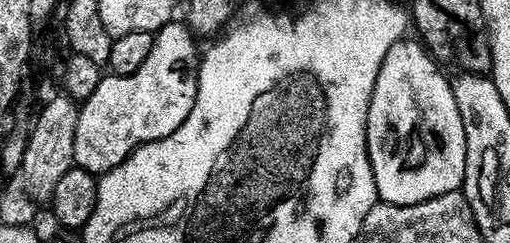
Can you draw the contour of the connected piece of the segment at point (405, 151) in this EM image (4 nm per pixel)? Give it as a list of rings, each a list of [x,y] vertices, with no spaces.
[[[403,39],[388,55],[376,83],[370,108],[370,162],[378,184],[378,196],[387,205],[419,205],[449,193],[459,192],[468,181],[466,164],[470,144],[466,120],[457,105],[451,78],[441,73],[439,62],[430,56],[425,44]]]

